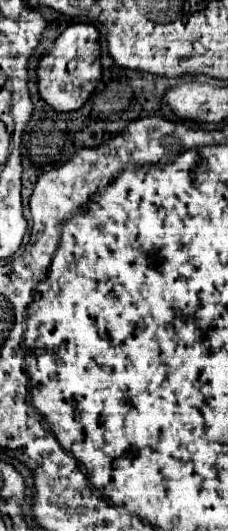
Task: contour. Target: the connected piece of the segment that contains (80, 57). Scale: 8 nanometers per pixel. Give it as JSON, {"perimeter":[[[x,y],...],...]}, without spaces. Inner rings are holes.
{"perimeter":[[[77,23],[67,27],[53,43],[53,49],[41,59],[41,83],[39,95],[57,111],[79,109],[101,79],[99,63],[99,31],[89,23]]]}

